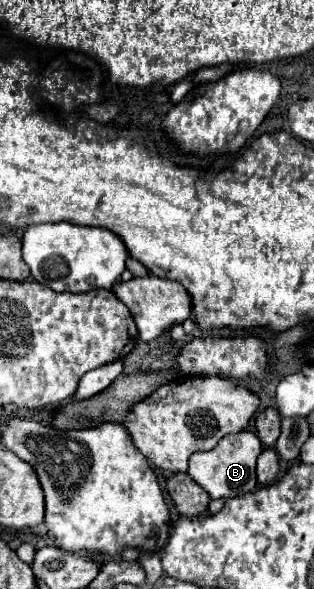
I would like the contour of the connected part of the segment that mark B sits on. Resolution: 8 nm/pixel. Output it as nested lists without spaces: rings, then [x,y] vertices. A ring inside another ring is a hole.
[[[240,431],[220,439],[216,449],[194,453],[190,457],[188,475],[210,495],[210,499],[232,499],[256,489],[256,459],[262,453],[262,443],[252,431]]]

